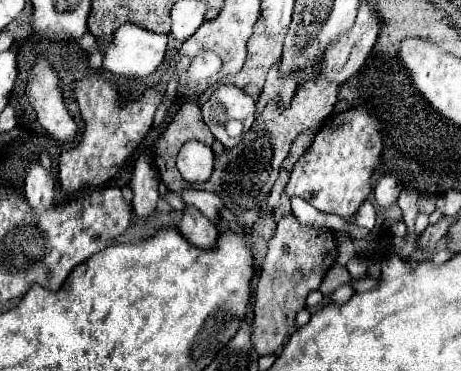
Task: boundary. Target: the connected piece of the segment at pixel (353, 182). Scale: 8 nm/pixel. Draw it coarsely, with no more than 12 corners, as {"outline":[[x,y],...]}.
{"outline":[[364,106],[324,120],[286,194],[354,216],[380,160]]}

